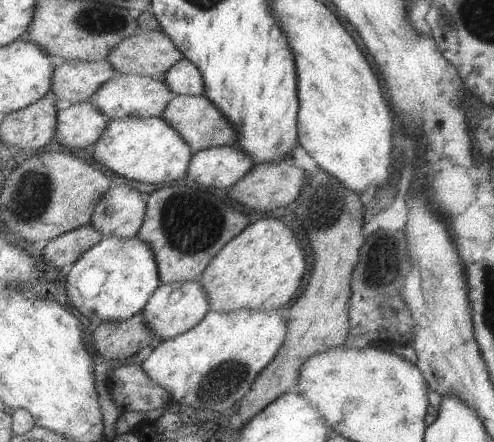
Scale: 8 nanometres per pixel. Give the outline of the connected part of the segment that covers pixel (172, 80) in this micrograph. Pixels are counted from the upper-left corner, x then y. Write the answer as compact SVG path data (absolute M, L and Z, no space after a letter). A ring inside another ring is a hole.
M181 58L171 70L167 70L162 79L177 95L205 95L205 80L203 73L191 60Z

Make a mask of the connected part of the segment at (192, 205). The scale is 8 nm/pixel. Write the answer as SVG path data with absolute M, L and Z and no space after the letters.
M165 186L165 188L156 189L153 192L153 196L147 204L145 224L141 227L138 237L139 240L147 242L153 248L159 263L160 279L162 284L166 285L177 281L199 280L219 252L249 226L247 214L229 206L229 202L219 199L219 196L213 194L209 188Z

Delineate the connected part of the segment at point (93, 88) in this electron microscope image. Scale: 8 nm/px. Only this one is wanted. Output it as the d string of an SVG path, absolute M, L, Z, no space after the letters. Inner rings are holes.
M108 58L95 62L65 61L53 74L51 91L62 105L89 101L116 74L117 70Z

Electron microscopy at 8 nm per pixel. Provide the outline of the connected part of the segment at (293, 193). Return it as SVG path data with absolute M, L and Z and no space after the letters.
M292 155L283 158L281 162L258 164L245 178L239 180L235 186L231 186L227 190L227 195L259 212L271 212L271 210L277 210L281 206L289 206L291 202L295 202L299 198L301 188L307 180L307 171L295 165L295 158Z

